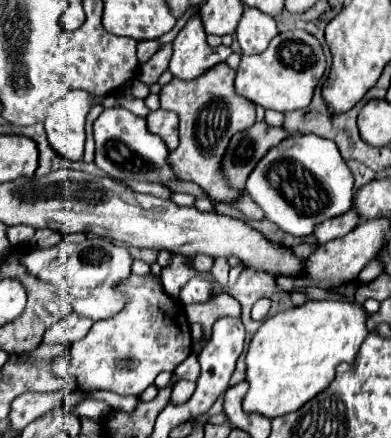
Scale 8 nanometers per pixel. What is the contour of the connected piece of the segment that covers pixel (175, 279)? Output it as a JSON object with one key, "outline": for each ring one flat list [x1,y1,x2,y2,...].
{"outline":[[172,255,172,263,162,269,162,283,164,283,164,291,170,295,172,291,180,291,180,285,184,285,190,277,204,277,204,279,212,279,210,273,198,273,194,271,188,263,184,255]]}

